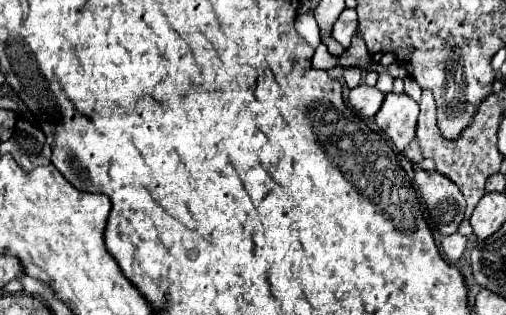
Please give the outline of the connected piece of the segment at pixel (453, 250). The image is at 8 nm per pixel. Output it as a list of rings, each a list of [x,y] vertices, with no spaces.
[[[455,232],[455,234],[449,234],[449,236],[443,238],[441,248],[443,248],[445,256],[447,256],[451,262],[455,262],[455,260],[459,260],[461,254],[465,252],[465,244],[467,244],[467,236],[461,236],[459,232]]]

